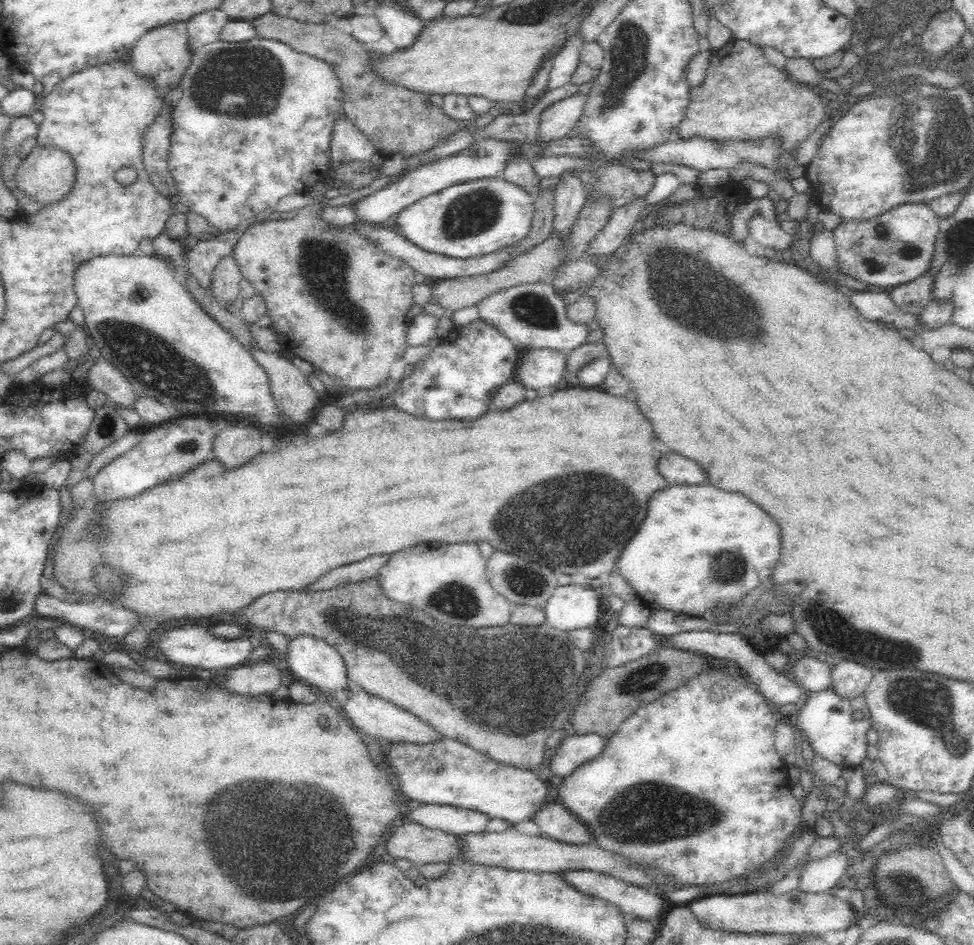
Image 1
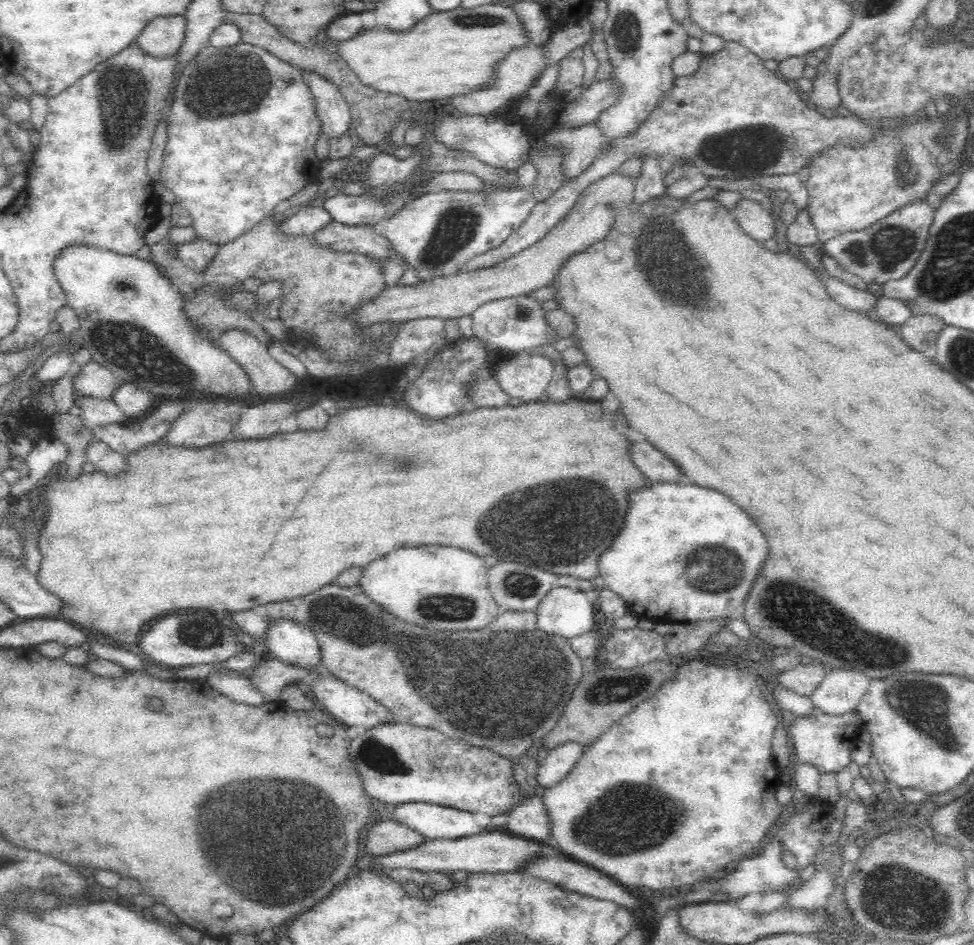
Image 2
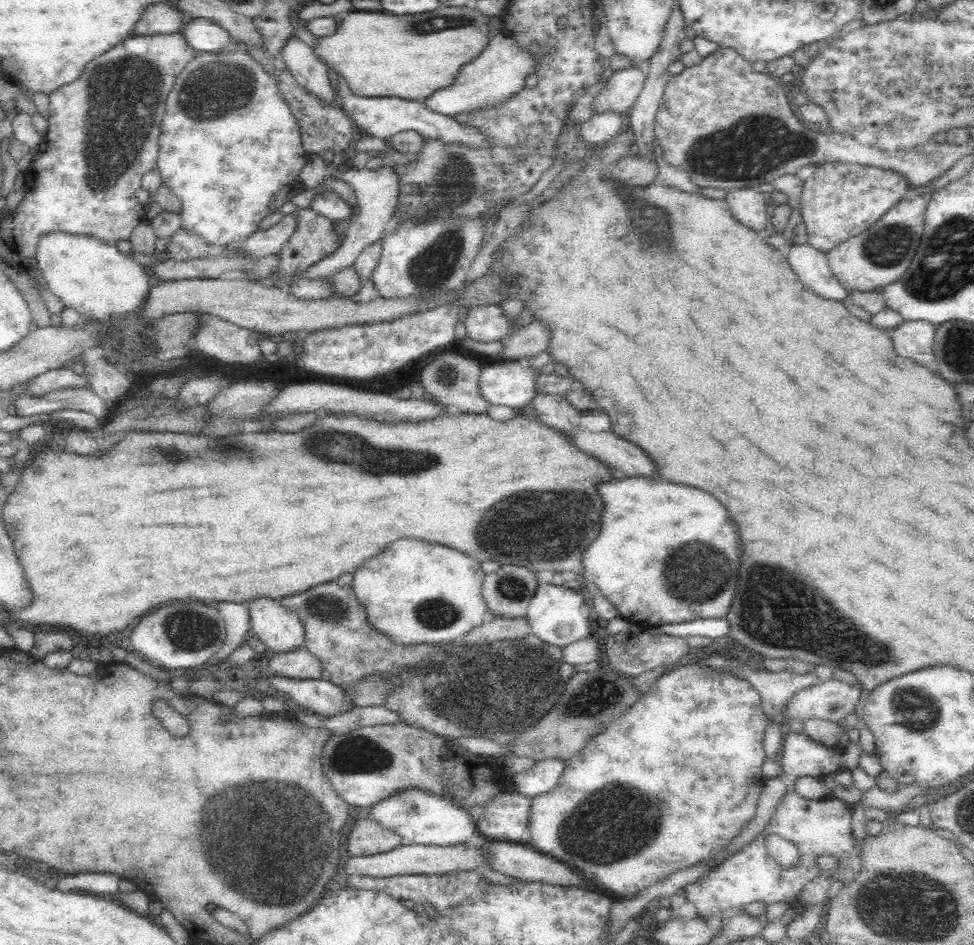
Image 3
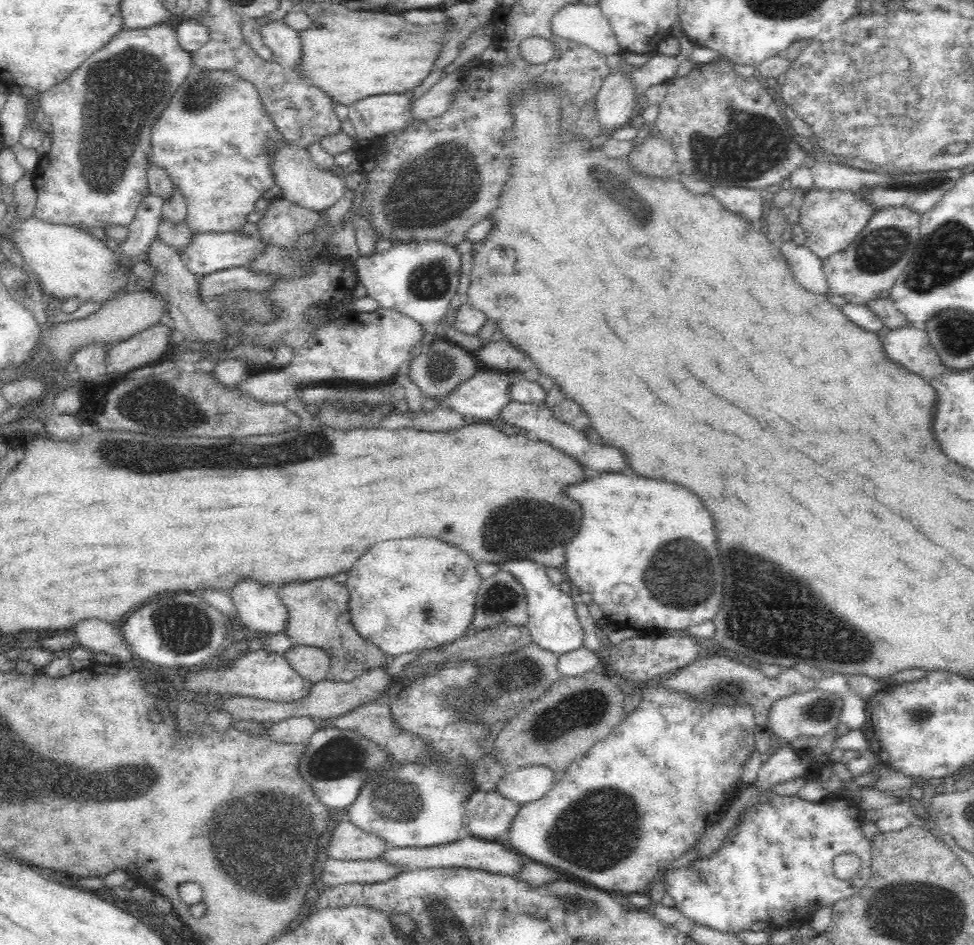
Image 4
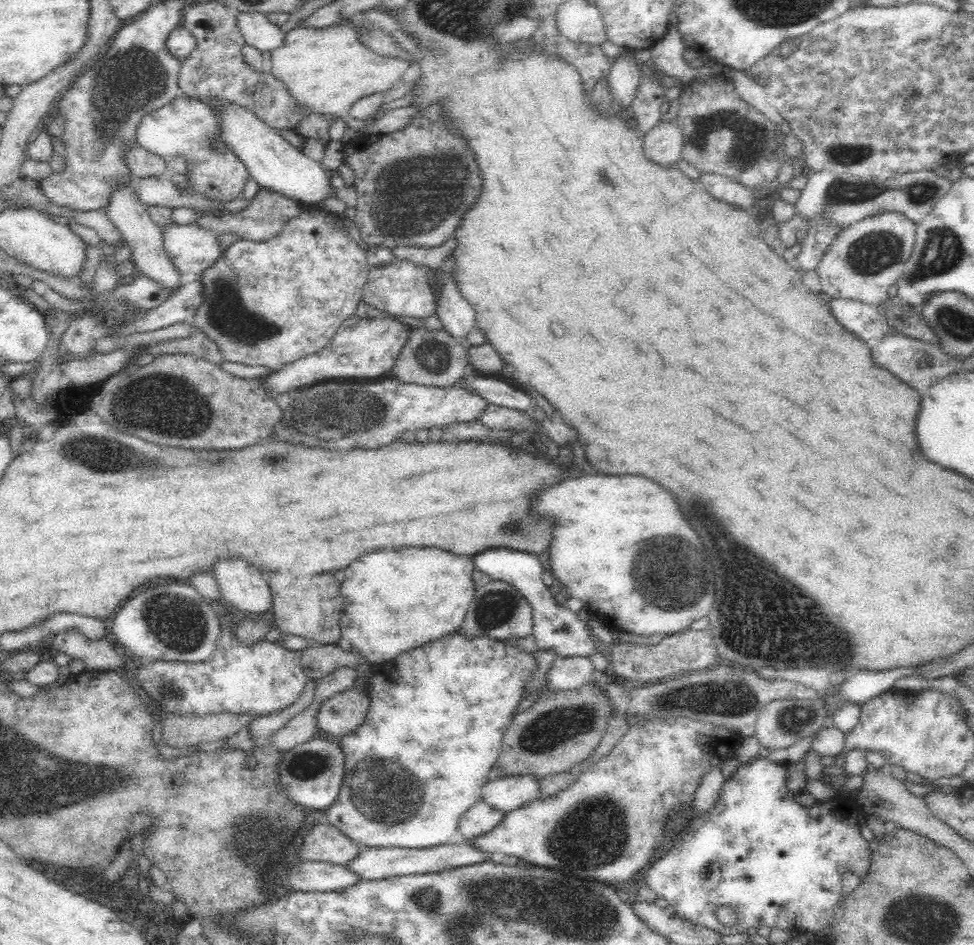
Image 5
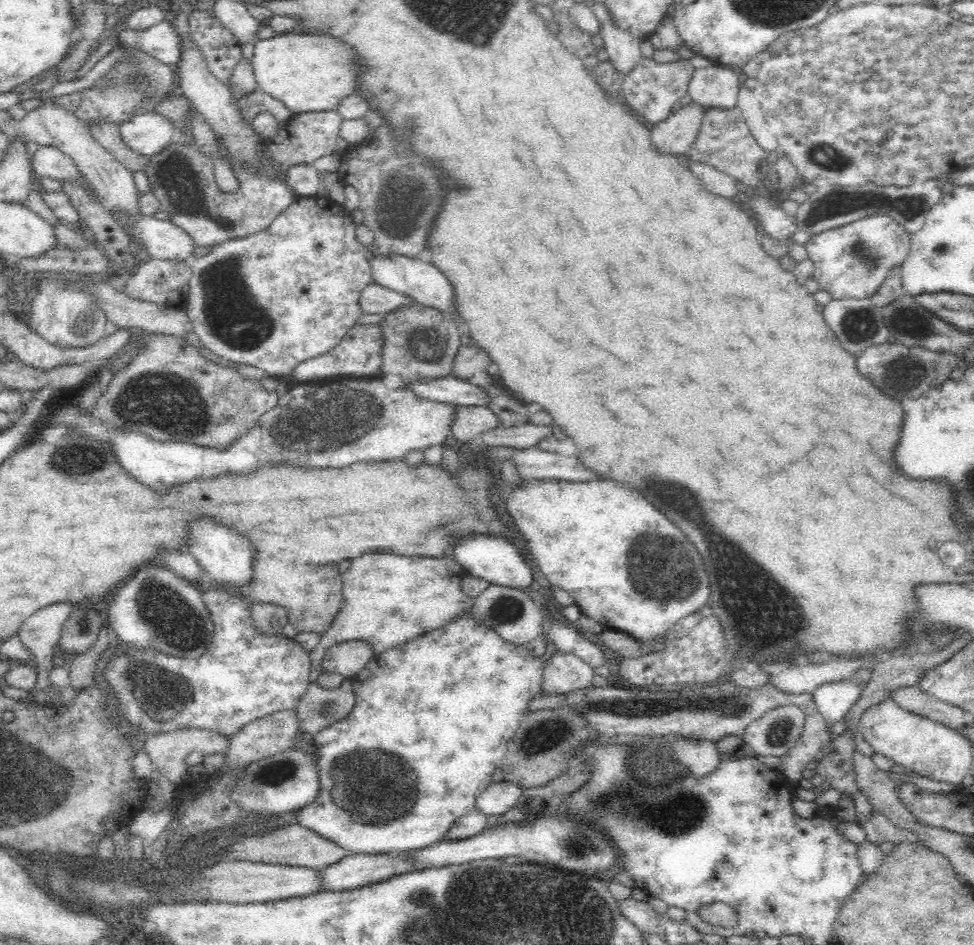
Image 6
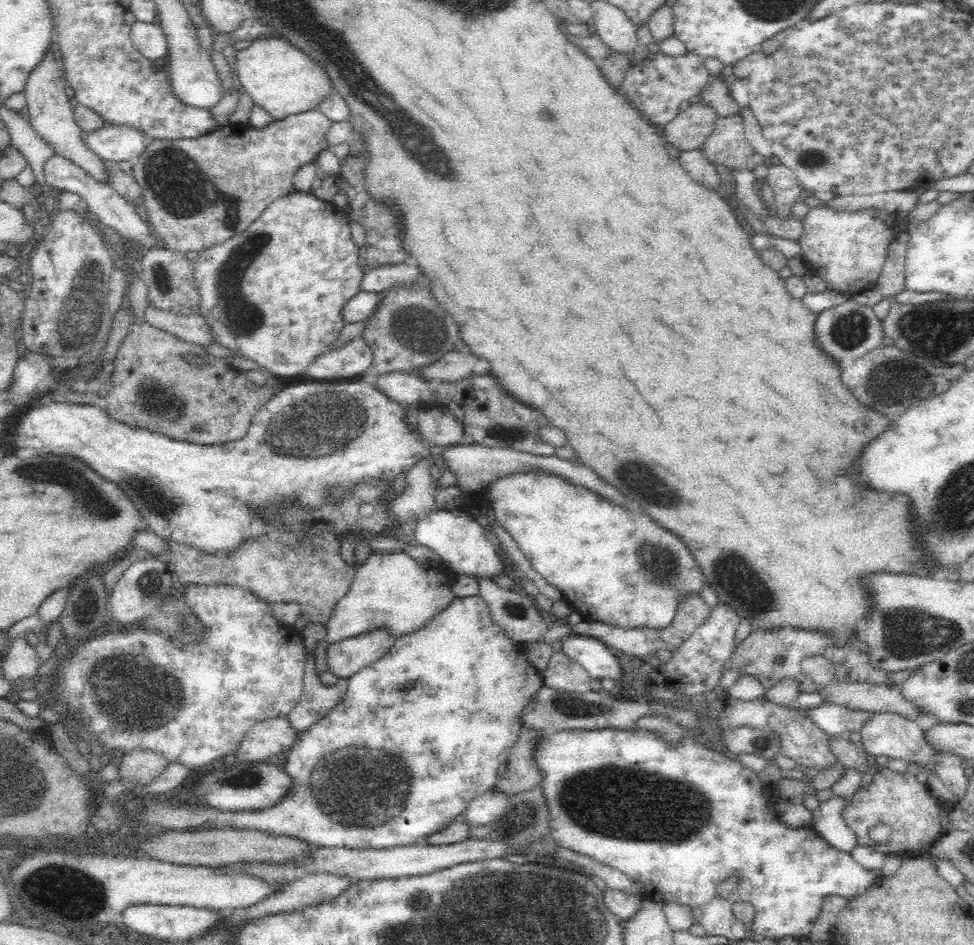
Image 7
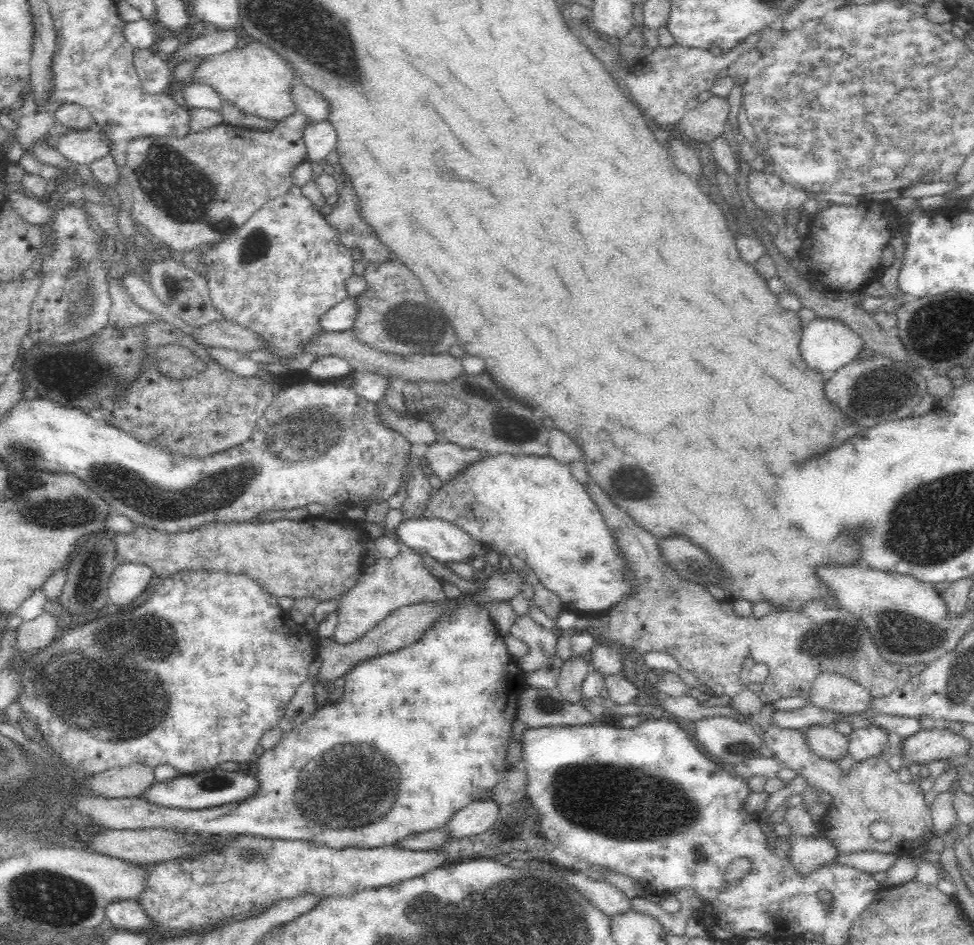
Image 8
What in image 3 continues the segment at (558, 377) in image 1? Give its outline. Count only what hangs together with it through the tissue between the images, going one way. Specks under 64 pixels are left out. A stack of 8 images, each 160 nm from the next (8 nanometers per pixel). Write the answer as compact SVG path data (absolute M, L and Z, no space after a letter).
M501 359L482 370L480 385L492 405L505 405L516 411L526 409L540 393L538 378L542 376L527 359Z

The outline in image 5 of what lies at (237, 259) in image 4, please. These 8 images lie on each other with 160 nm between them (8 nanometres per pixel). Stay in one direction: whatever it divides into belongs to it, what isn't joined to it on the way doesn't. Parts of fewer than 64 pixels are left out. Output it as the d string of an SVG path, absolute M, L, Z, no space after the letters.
M197 223L168 227L163 237L167 253L187 280L211 269L228 248L220 242L220 232Z

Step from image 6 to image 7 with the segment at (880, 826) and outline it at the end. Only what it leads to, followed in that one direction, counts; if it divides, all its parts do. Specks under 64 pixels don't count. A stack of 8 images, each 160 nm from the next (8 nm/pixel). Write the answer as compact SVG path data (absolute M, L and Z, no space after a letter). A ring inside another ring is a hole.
M886 765L873 775L872 783L859 788L850 806L843 810L844 821L856 833L859 845L870 846L884 854L922 853L930 850L930 844L943 833L958 829L953 816L957 805L945 803L934 796L926 783L920 783L911 773L894 772ZM886 826L891 831L889 840L878 843L870 837L870 830Z

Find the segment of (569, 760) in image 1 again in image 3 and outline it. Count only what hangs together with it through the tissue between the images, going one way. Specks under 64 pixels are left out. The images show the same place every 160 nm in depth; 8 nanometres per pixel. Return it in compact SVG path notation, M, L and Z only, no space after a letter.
M559 756L540 759L531 769L521 771L510 780L517 792L535 797L552 790L558 784L567 762L568 759Z

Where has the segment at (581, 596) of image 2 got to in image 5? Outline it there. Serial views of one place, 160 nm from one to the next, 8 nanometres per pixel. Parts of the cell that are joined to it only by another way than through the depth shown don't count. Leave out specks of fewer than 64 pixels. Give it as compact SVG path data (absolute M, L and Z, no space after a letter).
M510 549L485 550L481 555L473 556L476 568L487 572L494 580L502 580L515 586L530 603L532 615L532 636L541 651L552 651L558 657L590 656L598 647L598 641L588 628L588 622L580 619L568 607L558 603L556 596L550 592L549 586L542 581L545 571L538 555L518 552Z

